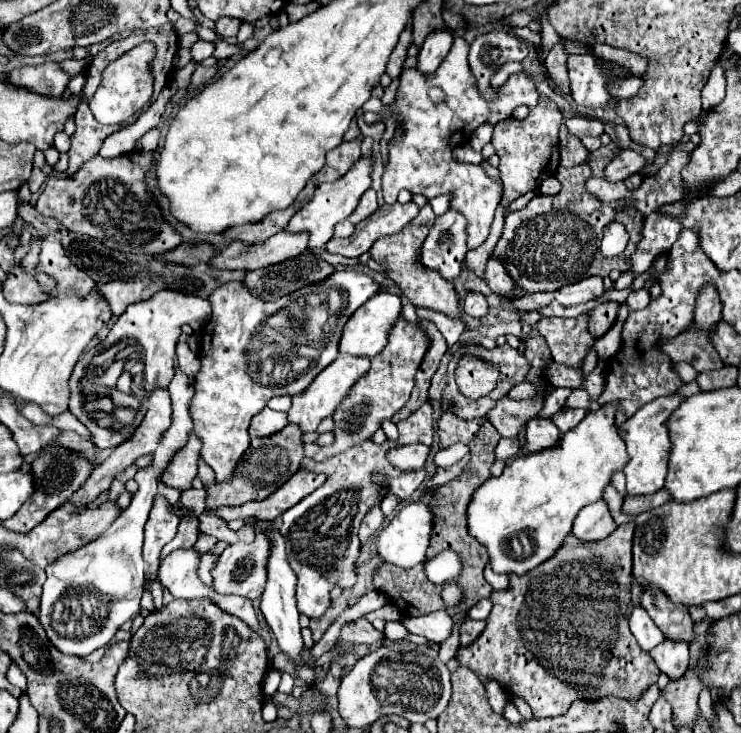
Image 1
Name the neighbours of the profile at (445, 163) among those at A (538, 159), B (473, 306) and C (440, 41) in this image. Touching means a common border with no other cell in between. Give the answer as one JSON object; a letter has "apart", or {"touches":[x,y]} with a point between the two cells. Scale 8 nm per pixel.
{"A":{"touches":[493,217]},"B":"apart","C":{"touches":[439,64]}}

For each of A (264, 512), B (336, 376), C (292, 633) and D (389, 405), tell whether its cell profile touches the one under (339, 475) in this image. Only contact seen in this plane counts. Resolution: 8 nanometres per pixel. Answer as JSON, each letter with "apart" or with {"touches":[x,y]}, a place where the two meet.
{"A":{"touches":[307,494]},"B":"apart","C":{"touches":[290,566]},"D":{"touches":[357,444]}}

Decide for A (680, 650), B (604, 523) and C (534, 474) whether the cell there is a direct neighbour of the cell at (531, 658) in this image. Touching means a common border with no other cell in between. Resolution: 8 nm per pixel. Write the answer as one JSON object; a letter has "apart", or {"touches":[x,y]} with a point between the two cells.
{"A":{"touches":[655,662]},"B":{"touches":[594,540]},"C":{"touches":[541,562]}}

